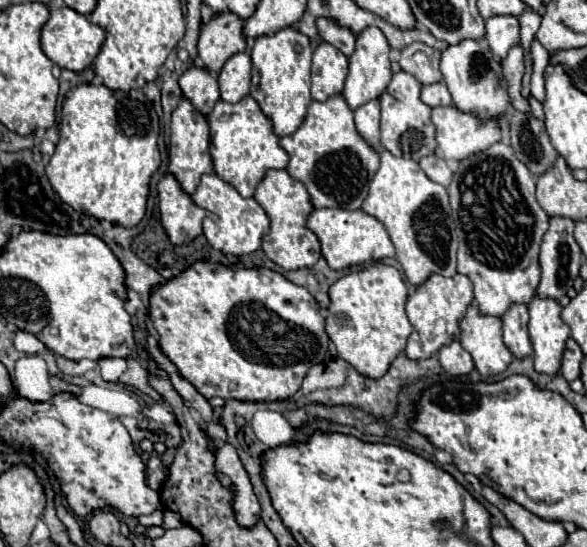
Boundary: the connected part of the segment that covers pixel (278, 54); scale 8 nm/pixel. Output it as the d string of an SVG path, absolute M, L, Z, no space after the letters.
M283 28L271 36L259 36L251 50L253 78L251 96L257 100L261 110L273 120L277 136L293 134L305 118L311 102L311 42L297 28Z

